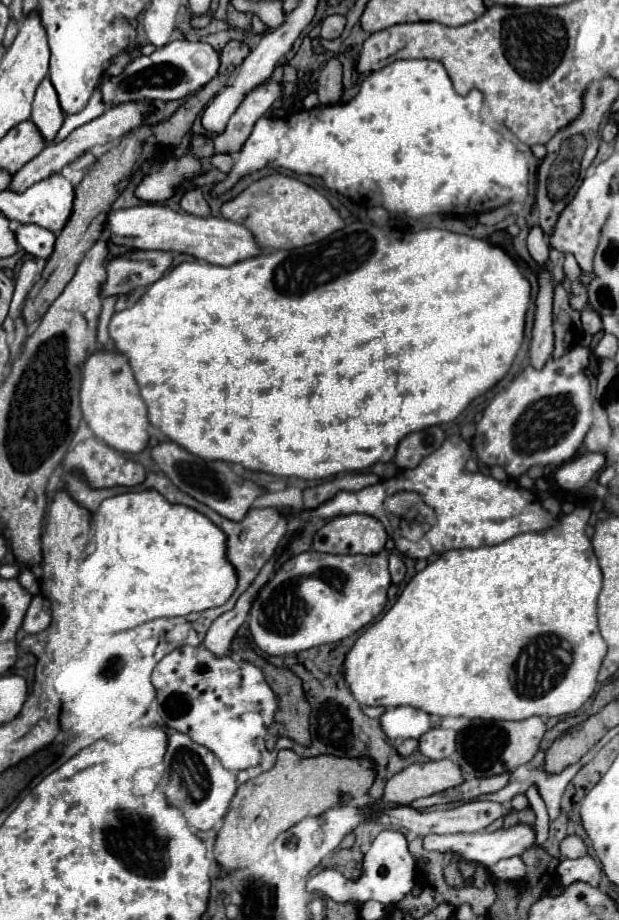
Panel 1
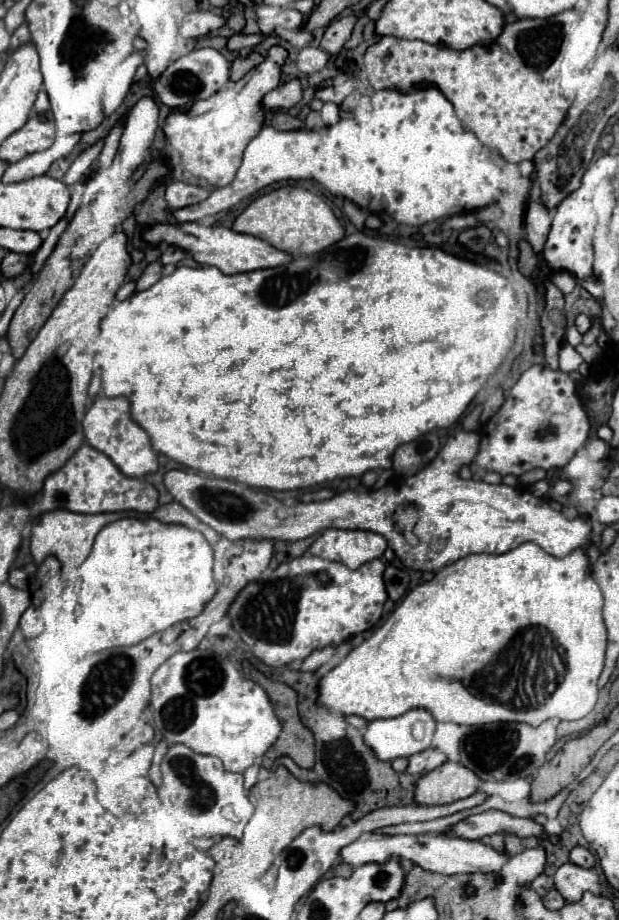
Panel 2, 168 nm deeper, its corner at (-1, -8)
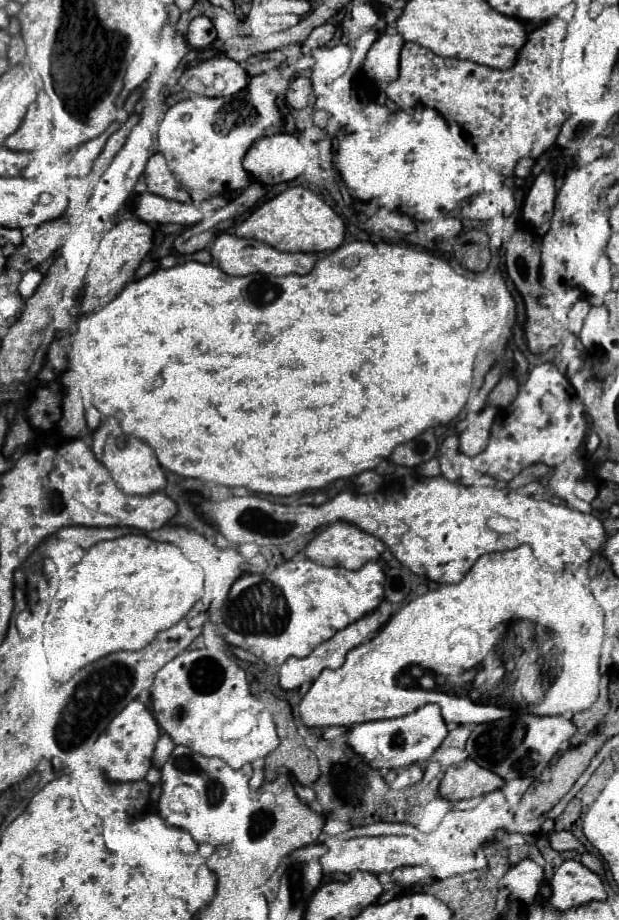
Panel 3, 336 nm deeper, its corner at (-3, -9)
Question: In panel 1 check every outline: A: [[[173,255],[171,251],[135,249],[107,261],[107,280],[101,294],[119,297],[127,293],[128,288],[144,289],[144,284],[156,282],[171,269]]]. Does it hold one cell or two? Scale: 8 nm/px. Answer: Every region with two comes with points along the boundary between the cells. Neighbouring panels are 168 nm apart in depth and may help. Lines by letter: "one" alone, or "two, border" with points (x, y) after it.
A: one

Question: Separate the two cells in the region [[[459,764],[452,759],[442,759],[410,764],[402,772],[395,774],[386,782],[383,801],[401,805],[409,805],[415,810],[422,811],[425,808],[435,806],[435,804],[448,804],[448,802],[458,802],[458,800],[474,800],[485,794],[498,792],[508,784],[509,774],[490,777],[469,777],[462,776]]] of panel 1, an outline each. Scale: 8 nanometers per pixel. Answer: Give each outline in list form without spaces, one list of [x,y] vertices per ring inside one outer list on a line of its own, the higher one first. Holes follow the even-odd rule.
[[[442,759],[410,764],[386,782],[383,801],[409,805],[418,800],[439,794],[465,782],[459,764]]]
[[[509,774],[490,776],[490,777],[469,777],[465,779],[465,782],[439,794],[433,794],[432,796],[419,798],[410,803],[409,806],[415,810],[422,811],[425,808],[435,806],[435,804],[448,804],[448,802],[458,802],[458,800],[474,800],[485,794],[492,794],[498,792],[508,784]]]

